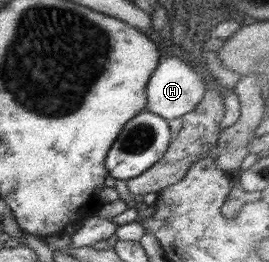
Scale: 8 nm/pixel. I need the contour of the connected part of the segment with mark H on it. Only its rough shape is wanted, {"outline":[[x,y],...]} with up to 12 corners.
{"outline":[[182,58],[164,59],[146,83],[144,109],[167,121],[208,90]]}

